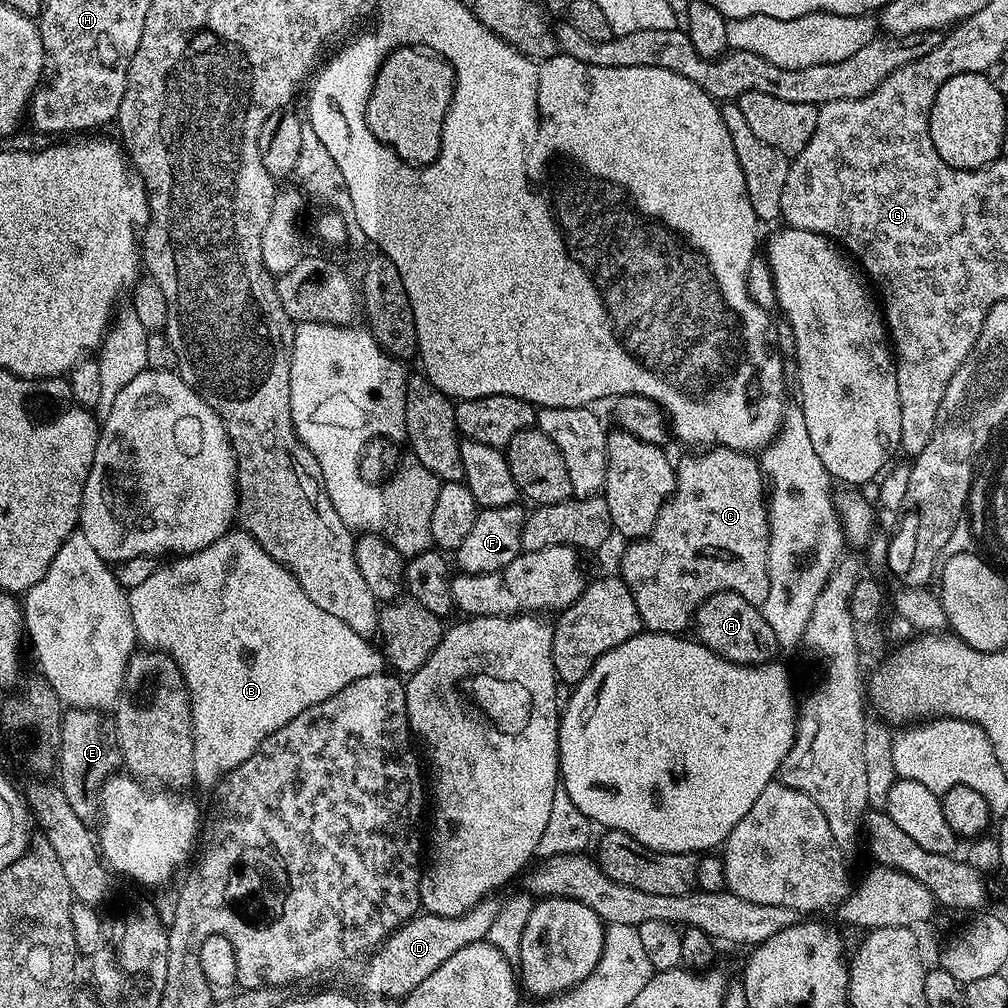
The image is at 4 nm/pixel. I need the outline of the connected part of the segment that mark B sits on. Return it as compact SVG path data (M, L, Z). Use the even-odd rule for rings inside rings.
M230 530L219 540L210 546L206 546L197 552L177 555L169 564L161 563L146 578L146 582L141 582L134 586L128 592L128 601L130 602L130 614L134 618L134 630L136 639L145 649L165 652L173 662L180 668L182 678L188 687L188 697L192 703L192 737L194 738L194 770L192 775L195 783L201 784L205 790L215 788L219 780L222 779L230 770L234 770L274 730L289 724L302 710L314 706L318 702L324 702L338 690L342 690L350 682L358 682L358 678L366 678L370 674L381 671L382 656L379 651L371 648L369 641L365 637L354 634L342 618L334 618L334 614L326 614L326 610L314 606L310 598L306 598L306 590L294 578L294 574L284 565L267 552L259 542L243 530Z

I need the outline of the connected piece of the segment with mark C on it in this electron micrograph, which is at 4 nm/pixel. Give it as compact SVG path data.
M719 446L700 450L697 456L688 456L681 464L675 465L676 489L671 498L665 502L654 526L646 536L631 541L632 544L624 552L620 560L618 575L626 582L630 594L634 594L634 606L638 606L640 623L650 632L671 632L673 634L683 633L684 627L693 623L696 611L708 598L719 592L737 592L746 598L746 602L762 606L766 602L766 594L770 594L770 574L768 573L768 500L766 499L766 472L761 468L757 457L747 452L736 452L733 448L722 448Z

